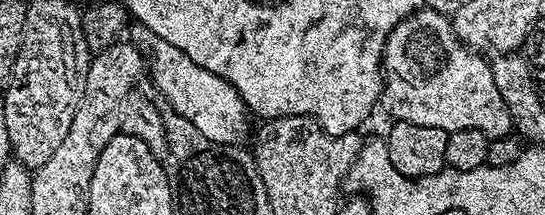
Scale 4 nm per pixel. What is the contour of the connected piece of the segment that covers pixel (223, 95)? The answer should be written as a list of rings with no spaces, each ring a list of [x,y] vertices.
[[[135,21],[130,24],[130,42],[142,53],[146,70],[151,71],[151,79],[159,90],[158,98],[162,102],[173,105],[185,121],[189,121],[209,141],[217,141],[221,145],[238,147],[246,144],[253,135],[253,116],[248,111],[245,101],[241,101],[241,93],[233,89],[227,81],[217,77],[217,73],[209,73],[209,69],[201,69],[197,61],[192,61],[177,49],[177,45],[169,45],[165,37],[157,37],[143,23]]]

